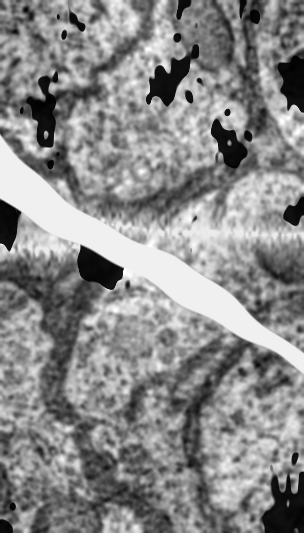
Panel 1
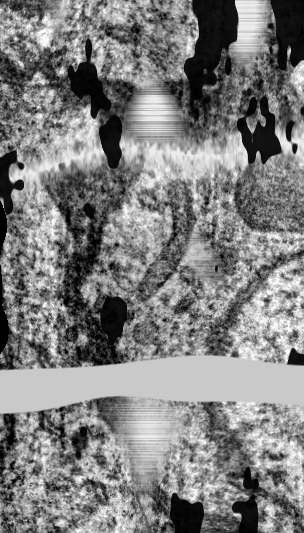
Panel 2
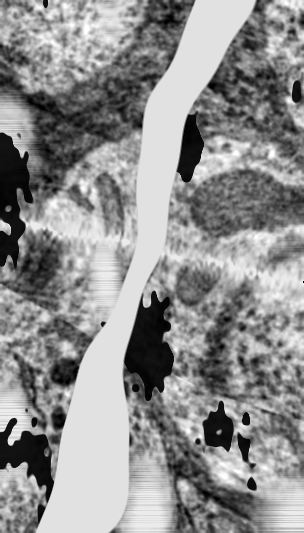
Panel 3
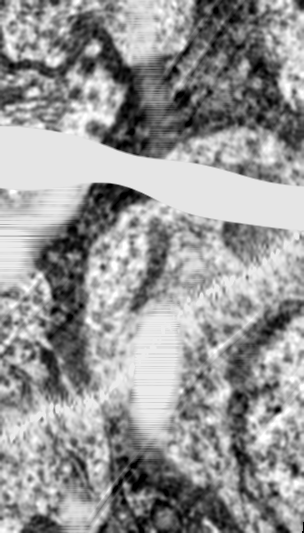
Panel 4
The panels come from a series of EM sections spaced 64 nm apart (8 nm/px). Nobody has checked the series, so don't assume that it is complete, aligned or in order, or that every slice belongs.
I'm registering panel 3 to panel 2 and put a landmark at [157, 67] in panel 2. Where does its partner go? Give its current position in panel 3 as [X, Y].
[69, 83]

